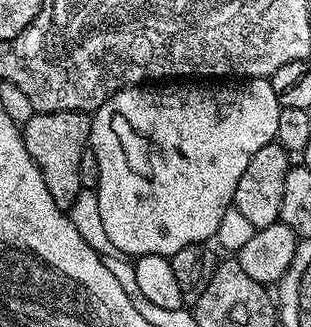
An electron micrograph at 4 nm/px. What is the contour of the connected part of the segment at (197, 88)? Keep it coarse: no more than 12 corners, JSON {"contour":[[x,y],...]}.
{"contour":[[266,77],[119,89],[91,117],[116,254],[210,242],[276,140]]}

